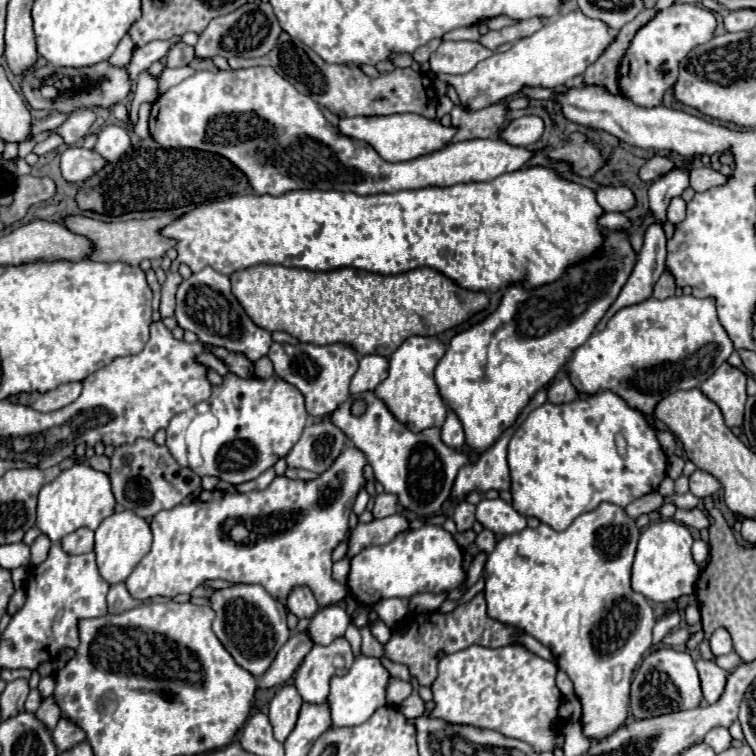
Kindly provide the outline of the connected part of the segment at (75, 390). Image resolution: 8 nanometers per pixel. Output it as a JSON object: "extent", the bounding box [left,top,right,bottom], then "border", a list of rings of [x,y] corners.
{"extent":[10,382,82,412],"border":[[[68,382],[62,384],[46,394],[20,394],[20,396],[12,396],[10,402],[16,404],[26,404],[32,406],[40,412],[54,412],[58,408],[64,408],[68,404],[72,404],[82,392],[82,382]]]}

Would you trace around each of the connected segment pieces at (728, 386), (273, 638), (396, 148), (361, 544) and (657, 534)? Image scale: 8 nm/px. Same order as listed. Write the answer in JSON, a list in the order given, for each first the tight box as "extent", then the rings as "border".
[{"extent":[700,364,746,426],"border":[[[722,364],[706,382],[700,384],[700,390],[718,404],[724,414],[726,426],[742,426],[744,402],[746,402],[746,374],[730,364]]]},{"extent":[210,584,290,678],"border":[[[236,584],[230,588],[222,588],[214,592],[210,600],[216,612],[212,624],[214,634],[244,670],[248,670],[254,678],[260,678],[276,658],[278,650],[290,638],[290,628],[286,626],[286,614],[288,614],[286,606],[256,584],[254,586]]]},{"extent":[338,114,456,162],"border":[[[420,114],[342,118],[338,128],[344,136],[370,144],[386,162],[406,162],[406,160],[414,160],[418,156],[432,154],[432,152],[444,148],[452,140],[452,136],[456,134],[456,128],[452,128],[452,126],[446,128],[438,120],[428,120]]]},{"extent":[346,514,408,560],"border":[[[392,514],[382,520],[372,520],[368,524],[358,524],[348,536],[346,558],[352,560],[358,552],[374,544],[388,544],[396,534],[408,530],[408,520],[400,514]]]},{"extent":[632,520,700,604],"border":[[[658,520],[648,528],[644,528],[640,534],[636,558],[632,564],[632,590],[660,604],[666,604],[666,602],[672,604],[680,596],[692,594],[700,572],[690,554],[692,542],[694,540],[688,528],[676,520]]]}]

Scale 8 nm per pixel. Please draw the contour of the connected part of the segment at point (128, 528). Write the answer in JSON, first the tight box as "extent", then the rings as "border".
{"extent":[94,510,152,584],"border":[[[128,510],[104,518],[94,534],[96,534],[94,552],[96,552],[98,572],[108,584],[124,582],[132,574],[132,568],[136,568],[136,564],[148,554],[148,548],[152,544],[152,532],[146,520]]]}

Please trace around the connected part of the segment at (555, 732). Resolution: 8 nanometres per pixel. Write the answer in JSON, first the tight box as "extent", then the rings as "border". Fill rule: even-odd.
{"extent":[430,644,564,754],"border":[[[508,644],[504,648],[470,646],[454,654],[440,652],[438,676],[430,686],[434,702],[430,718],[496,730],[508,738],[528,742],[538,754],[554,752],[564,746],[562,720],[558,716],[562,694],[556,686],[556,672],[558,668],[554,662],[518,644]]]}

